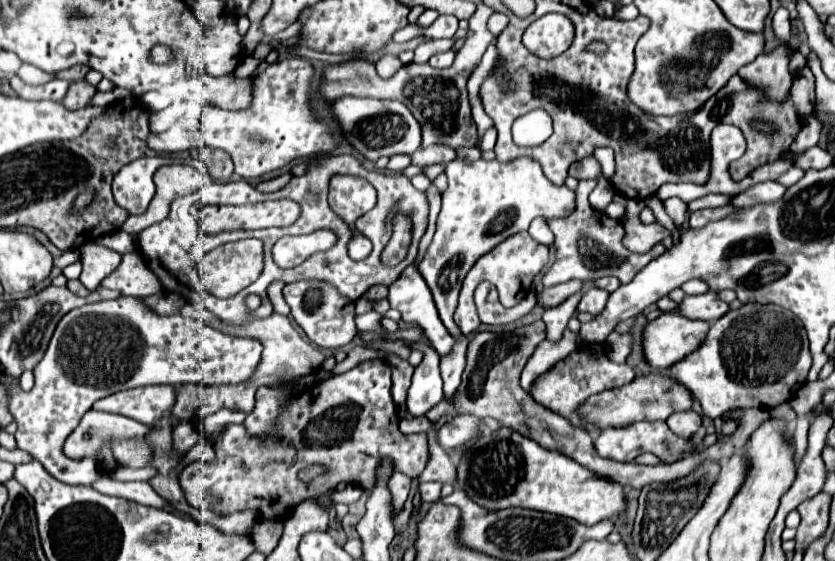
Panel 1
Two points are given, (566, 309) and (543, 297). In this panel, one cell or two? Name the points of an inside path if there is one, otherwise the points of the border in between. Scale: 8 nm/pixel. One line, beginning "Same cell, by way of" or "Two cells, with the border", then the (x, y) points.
Two cells, with the border (546, 310), (557, 307), (558, 305), (560, 305), (560, 303), (562, 303), (562, 301), (569, 299), (570, 295), (575, 295), (578, 291), (583, 290)

